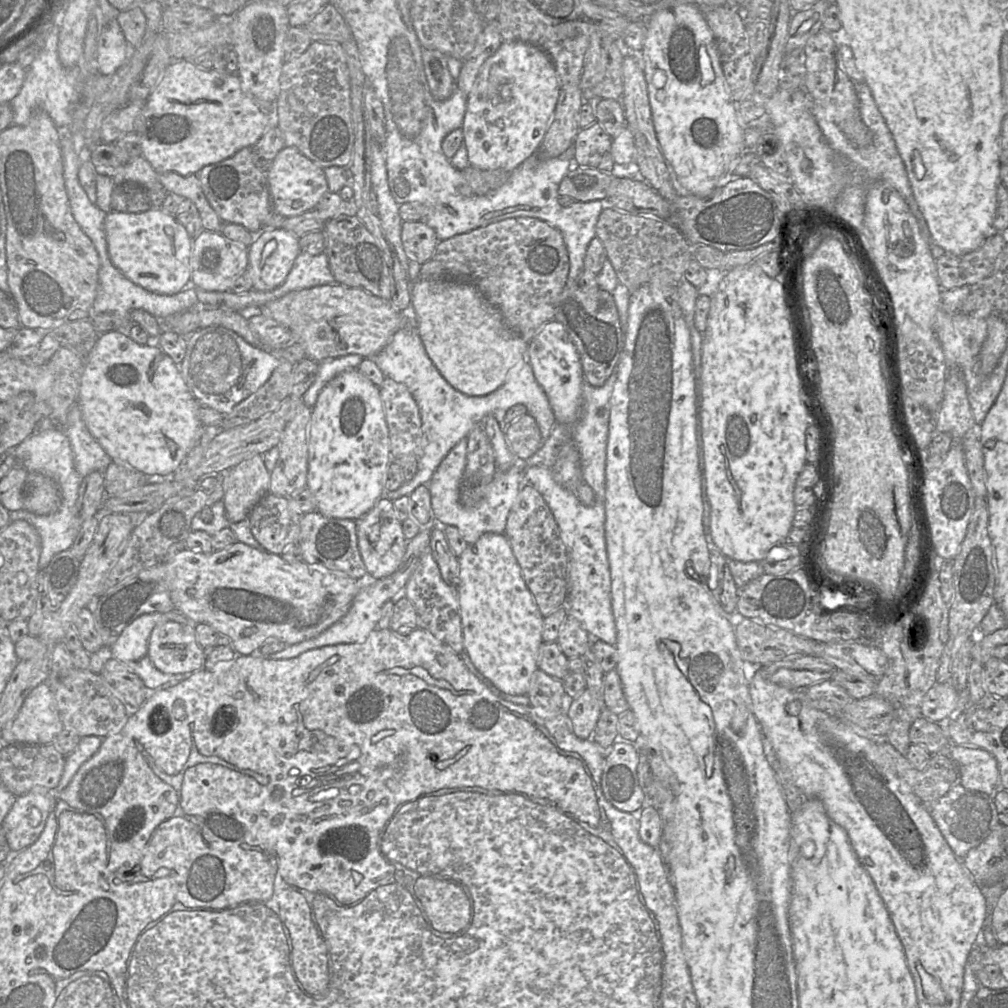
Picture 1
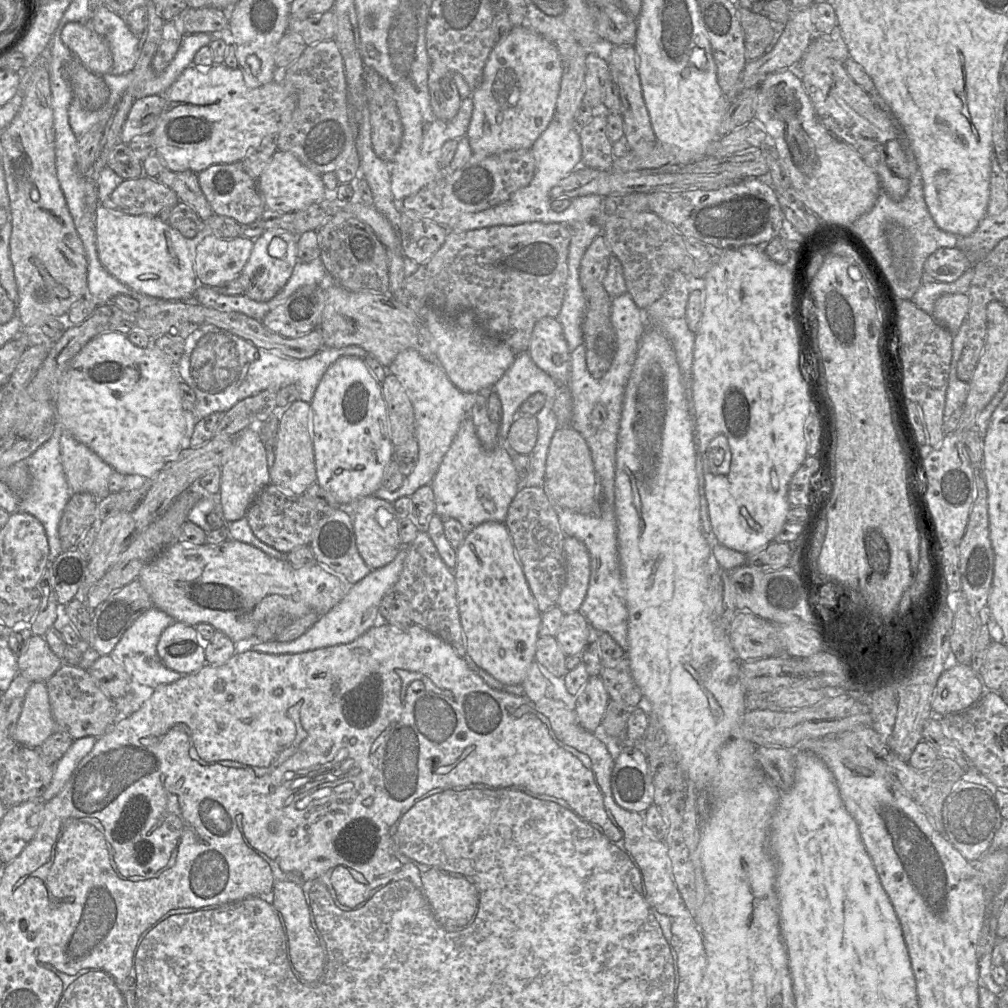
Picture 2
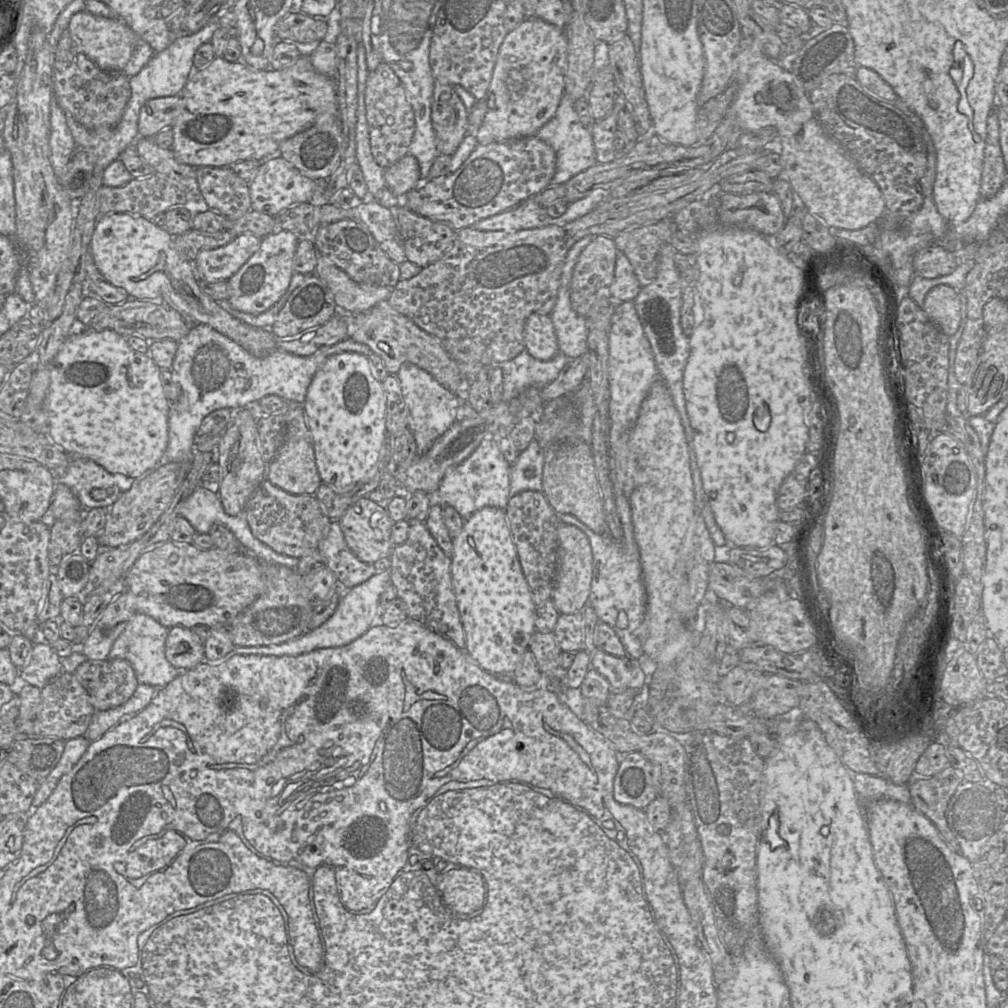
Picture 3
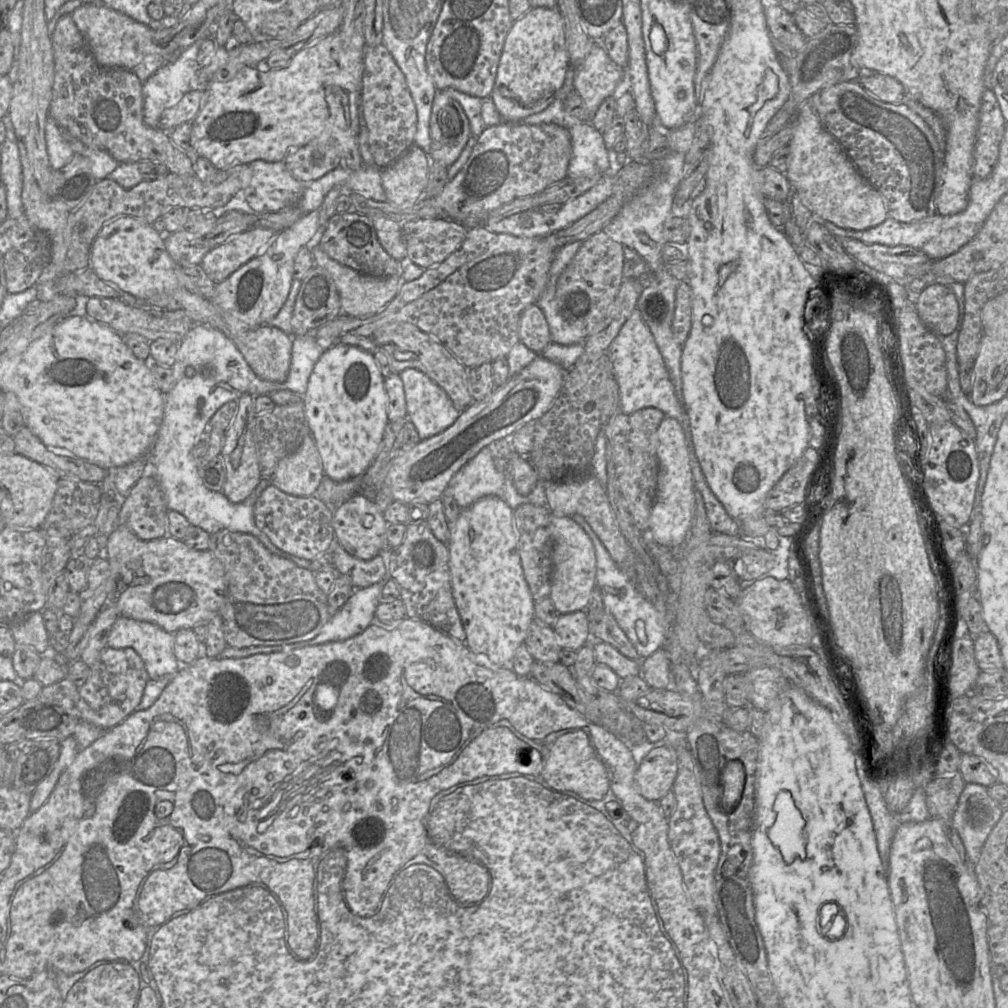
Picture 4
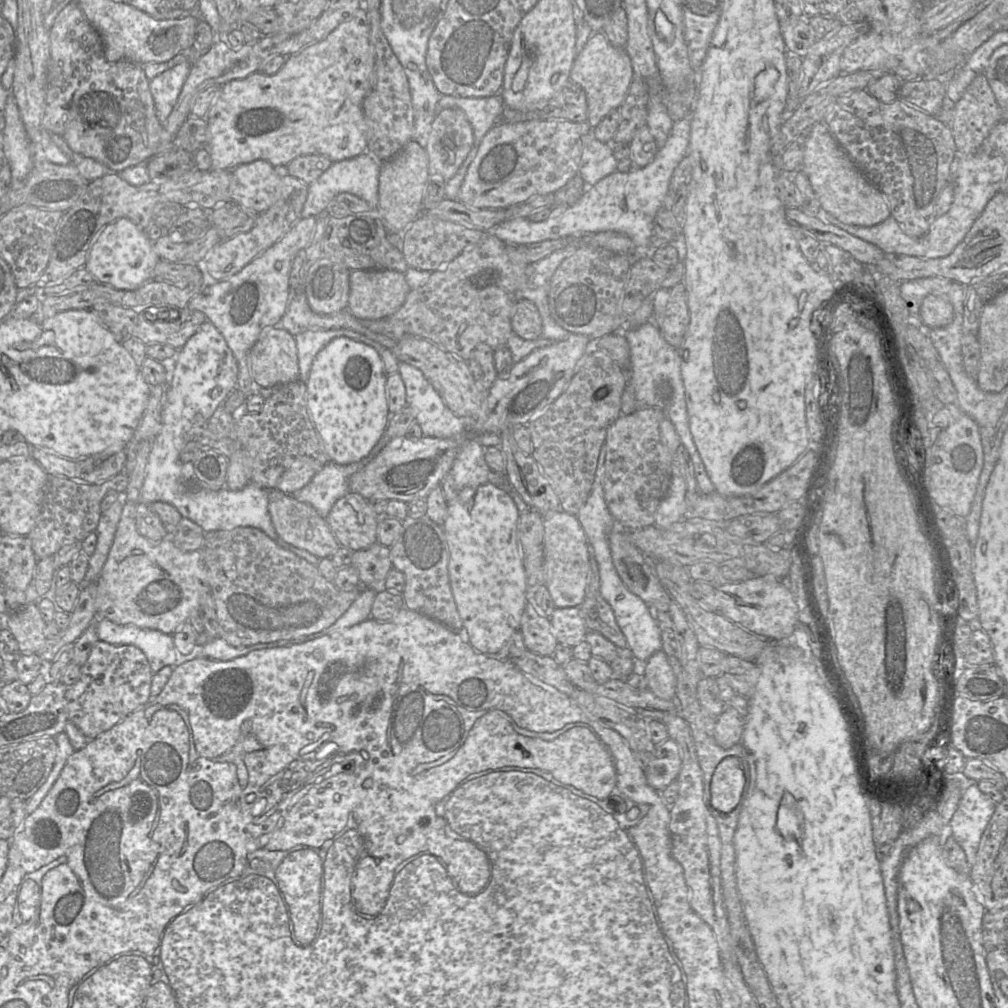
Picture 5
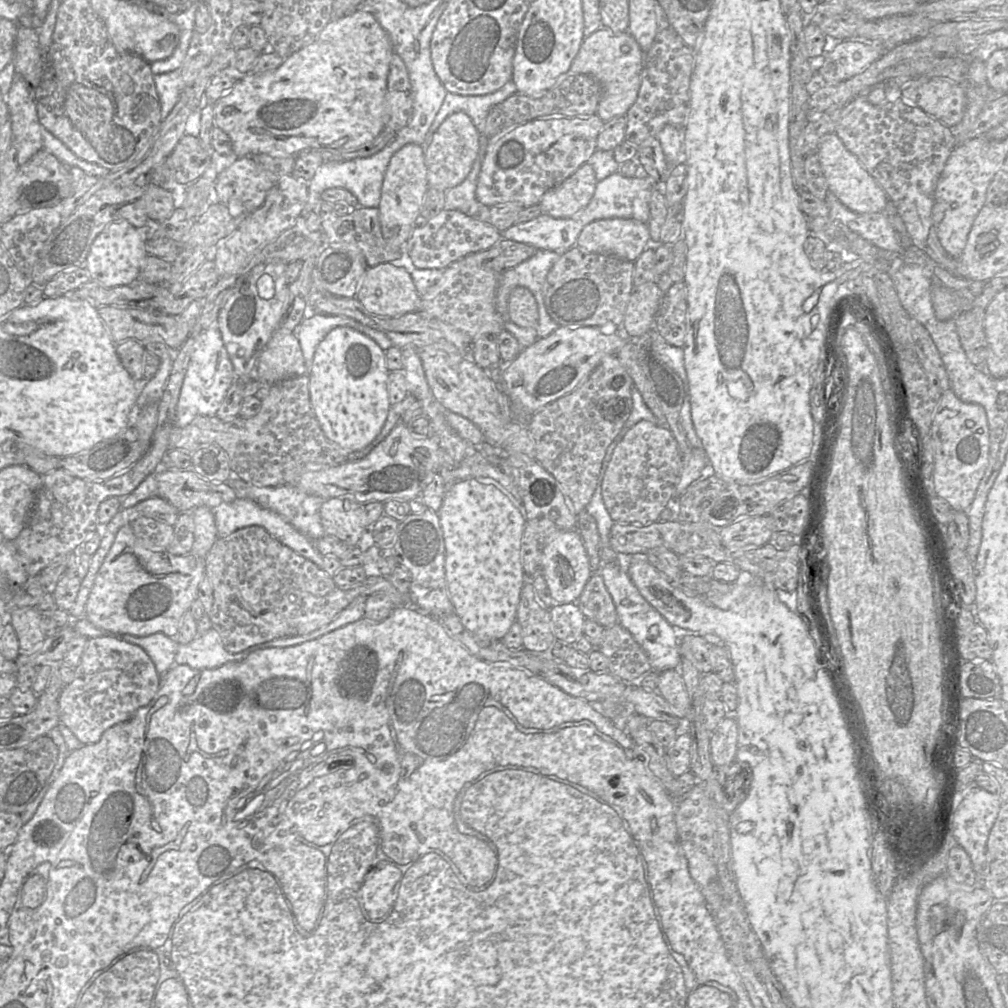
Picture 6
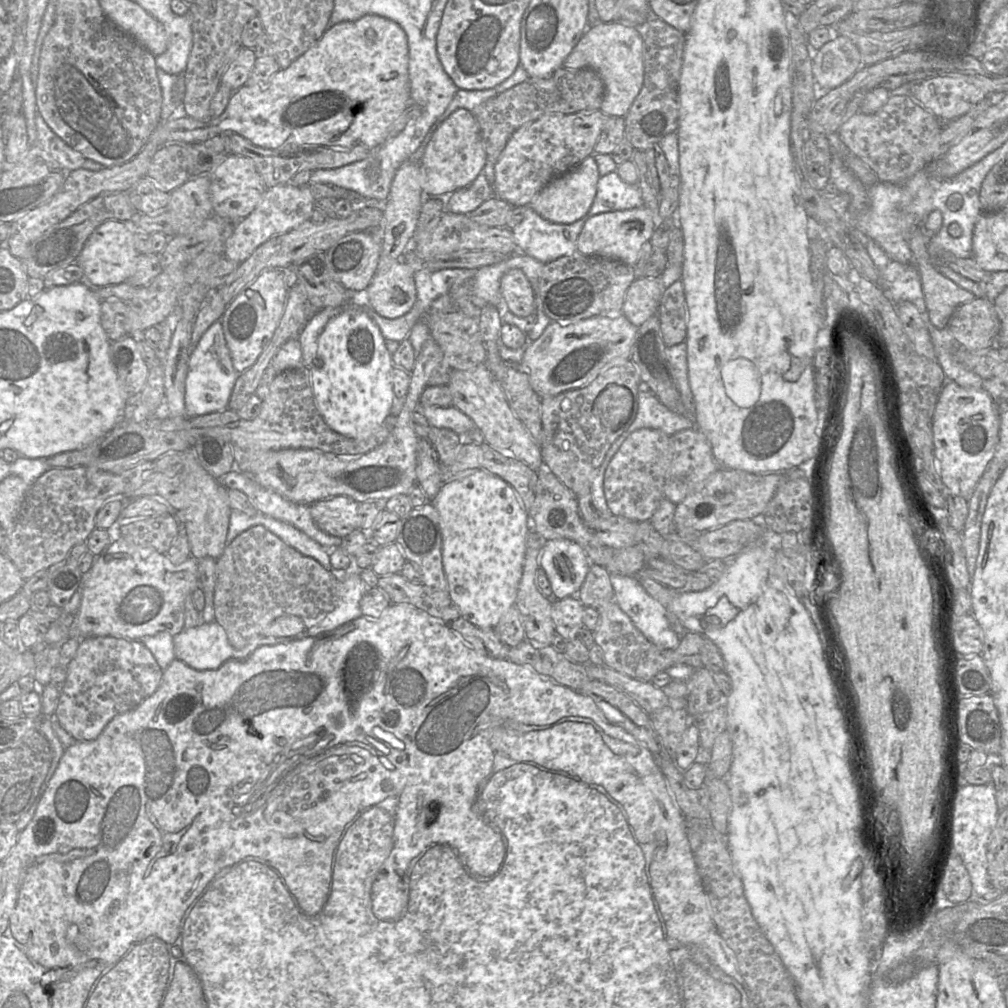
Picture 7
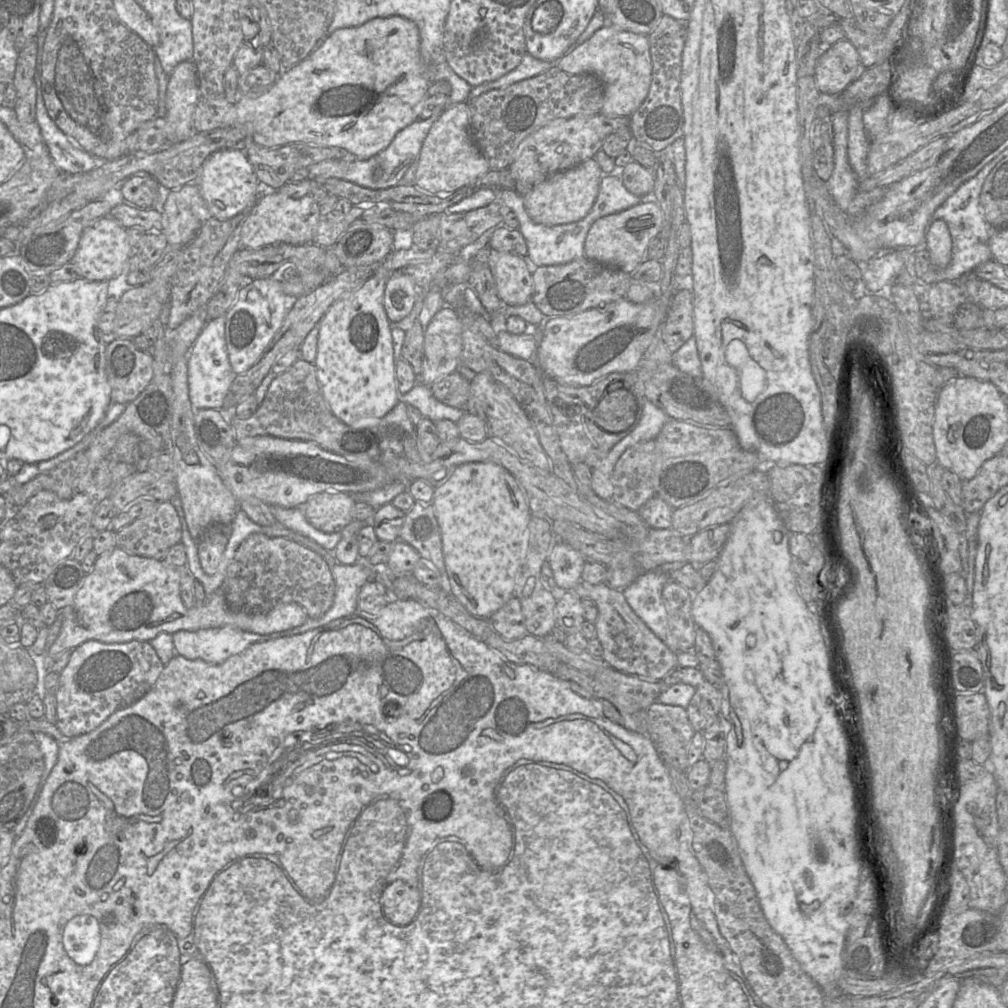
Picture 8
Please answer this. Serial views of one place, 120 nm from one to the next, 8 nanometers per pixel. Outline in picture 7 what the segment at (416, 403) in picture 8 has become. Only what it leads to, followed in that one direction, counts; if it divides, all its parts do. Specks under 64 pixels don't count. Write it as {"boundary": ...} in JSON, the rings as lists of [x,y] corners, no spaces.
{"boundary":[[[418,406],[415,411],[420,412],[431,427],[436,429],[447,428],[454,431],[459,436],[466,435],[475,427],[473,421],[454,406]]]}

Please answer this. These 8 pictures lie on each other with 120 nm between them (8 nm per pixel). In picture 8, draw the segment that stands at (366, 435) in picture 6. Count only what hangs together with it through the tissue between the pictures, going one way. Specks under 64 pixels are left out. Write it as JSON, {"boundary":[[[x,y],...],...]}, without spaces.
{"boundary":[[[384,268],[377,270],[376,274],[370,277],[362,286],[355,289],[353,292],[343,295],[337,301],[335,301],[324,314],[319,322],[319,334],[317,341],[317,354],[314,366],[316,368],[316,376],[320,385],[321,393],[332,411],[332,413],[344,422],[346,425],[355,428],[355,422],[365,417],[376,417],[381,419],[384,417],[398,402],[398,391],[396,387],[395,378],[395,359],[393,356],[393,343],[391,336],[391,322],[389,321],[386,312],[383,307],[383,295],[385,284],[390,276],[390,272]]]}

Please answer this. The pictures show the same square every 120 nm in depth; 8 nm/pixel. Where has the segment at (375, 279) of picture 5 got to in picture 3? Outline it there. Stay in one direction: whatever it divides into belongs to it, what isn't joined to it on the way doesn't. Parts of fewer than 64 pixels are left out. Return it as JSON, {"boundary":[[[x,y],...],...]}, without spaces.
{"boundary":[[[317,250],[315,273],[327,284],[335,301],[335,314],[350,315],[369,310],[386,301],[393,288],[369,286],[353,281],[346,272],[338,268]]]}

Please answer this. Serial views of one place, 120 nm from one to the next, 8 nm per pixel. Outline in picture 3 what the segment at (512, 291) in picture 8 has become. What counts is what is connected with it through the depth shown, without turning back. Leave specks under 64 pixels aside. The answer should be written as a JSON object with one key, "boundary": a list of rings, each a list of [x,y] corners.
{"boundary":[[[533,313],[524,327],[525,349],[535,359],[547,361],[558,352],[558,341],[549,315]]]}

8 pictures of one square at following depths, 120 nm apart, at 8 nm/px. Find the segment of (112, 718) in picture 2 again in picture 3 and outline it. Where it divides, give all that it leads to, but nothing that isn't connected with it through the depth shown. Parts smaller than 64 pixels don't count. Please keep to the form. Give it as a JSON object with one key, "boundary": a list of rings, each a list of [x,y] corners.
{"boundary":[[[61,672],[41,689],[41,697],[40,711],[33,721],[20,722],[17,716],[18,736],[55,737],[66,741],[85,734],[96,710],[74,673]]]}

